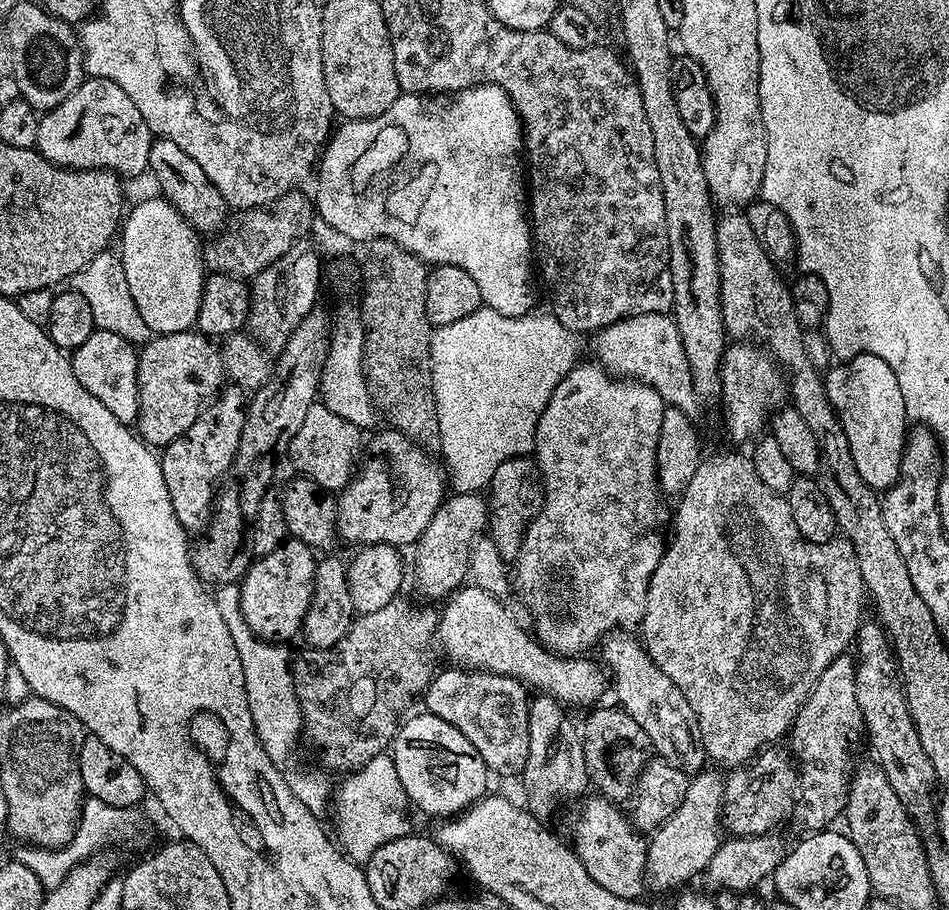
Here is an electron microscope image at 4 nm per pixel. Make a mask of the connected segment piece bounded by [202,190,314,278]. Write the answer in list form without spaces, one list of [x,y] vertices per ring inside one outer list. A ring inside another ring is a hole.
[[[303,191],[287,192],[281,200],[269,208],[245,208],[237,211],[229,219],[219,234],[213,235],[209,244],[202,248],[205,265],[212,272],[225,272],[241,278],[255,278],[261,268],[270,266],[286,250],[303,241],[304,236],[312,228],[314,220],[314,204],[303,196]]]

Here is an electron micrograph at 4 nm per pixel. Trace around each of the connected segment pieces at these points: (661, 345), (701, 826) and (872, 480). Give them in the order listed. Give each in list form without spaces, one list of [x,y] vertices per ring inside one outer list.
[[[651,312],[630,316],[627,320],[607,324],[606,327],[599,329],[591,339],[593,339],[592,348],[596,351],[595,359],[605,372],[617,378],[638,380],[642,384],[649,384],[663,398],[667,407],[678,408],[689,414],[695,413],[698,397],[695,390],[692,389],[690,362],[686,362],[686,350],[682,350],[682,334],[678,334],[678,326],[671,315]]]
[[[705,770],[702,772],[697,772],[695,775],[691,777],[688,781],[688,789],[686,790],[686,798],[682,798],[682,802],[678,806],[678,810],[674,810],[674,814],[666,821],[662,827],[656,829],[655,832],[651,833],[650,839],[648,840],[648,857],[646,858],[646,864],[644,866],[644,870],[646,873],[646,884],[649,889],[657,888],[660,892],[668,892],[671,888],[679,889],[681,886],[679,884],[684,884],[687,880],[692,880],[701,875],[704,872],[707,864],[710,862],[712,858],[714,858],[715,852],[720,848],[722,843],[722,835],[720,836],[720,832],[722,833],[722,809],[724,807],[724,781],[725,777],[723,775],[719,776],[716,772],[711,772],[711,770]]]
[[[859,352],[847,360],[825,373],[824,389],[850,443],[851,457],[862,480],[880,492],[900,476],[904,437],[908,433],[905,402],[894,372],[878,355]]]

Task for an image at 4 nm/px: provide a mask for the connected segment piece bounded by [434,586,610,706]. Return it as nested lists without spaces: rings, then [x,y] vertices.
[[[461,586],[447,597],[446,603],[439,609],[436,621],[435,643],[440,643],[440,648],[449,656],[453,665],[469,670],[481,672],[493,672],[499,676],[509,676],[519,680],[521,684],[537,693],[552,696],[559,704],[571,706],[571,704],[588,704],[596,706],[610,688],[610,680],[605,669],[595,659],[577,658],[575,656],[557,656],[555,652],[548,651],[538,640],[531,635],[528,636],[520,629],[515,618],[503,608],[497,597],[486,594],[486,590],[475,586]]]

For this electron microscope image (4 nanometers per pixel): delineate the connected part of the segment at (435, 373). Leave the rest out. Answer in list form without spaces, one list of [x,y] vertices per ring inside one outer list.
[[[481,306],[474,317],[476,344],[468,344],[468,326],[470,326],[468,320],[459,320],[453,324],[441,324],[433,331],[430,358],[432,359],[432,385],[436,395],[438,426],[440,427],[440,447],[438,452],[439,455],[444,455],[442,464],[446,469],[446,476],[450,481],[450,488],[453,493],[483,493],[487,489],[488,483],[494,478],[494,470],[498,470],[498,466],[502,466],[502,462],[506,462],[515,456],[528,456],[535,449],[538,418],[542,418],[542,410],[546,410],[546,402],[550,402],[550,394],[554,394],[558,382],[562,382],[562,378],[566,378],[566,374],[570,369],[576,367],[578,363],[576,355],[580,352],[580,344],[576,341],[579,340],[577,333],[571,332],[566,326],[562,326],[562,322],[558,322],[555,316],[551,314],[545,314],[545,316],[536,315],[507,316],[506,314],[498,314],[498,310],[493,308]]]

